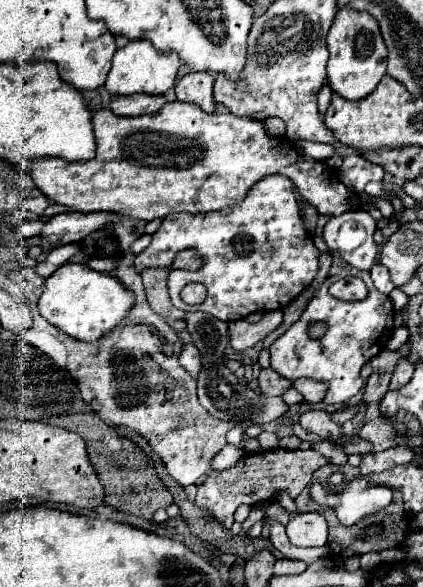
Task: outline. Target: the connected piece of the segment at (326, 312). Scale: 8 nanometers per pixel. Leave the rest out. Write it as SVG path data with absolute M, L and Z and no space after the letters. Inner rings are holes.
M349 269L345 273L339 275L331 275L321 289L313 295L313 299L307 303L301 319L297 323L293 323L277 341L273 341L273 345L269 347L271 353L271 367L287 379L299 379L299 377L309 377L315 381L321 381L327 385L327 393L323 397L321 403L325 405L333 405L333 403L345 403L347 399L355 397L361 389L363 389L363 379L359 375L361 367L373 359L377 353L381 353L381 349L385 349L389 337L391 337L391 327L393 325L393 303L387 295L377 293L377 289L373 289L373 281L369 277L369 271L359 271L359 269ZM351 273L355 273L355 277L361 277L369 289L369 295L365 301L339 301L333 299L329 295L329 285L349 277ZM311 321L325 321L329 325L327 333L313 341L307 335L307 325Z

